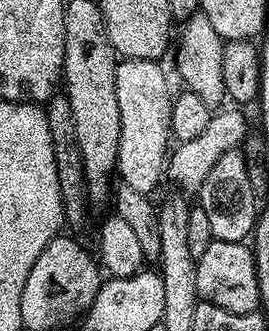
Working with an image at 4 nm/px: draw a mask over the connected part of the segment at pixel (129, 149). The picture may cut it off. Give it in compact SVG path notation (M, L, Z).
M129 58L120 61L115 68L115 83L117 84L117 112L121 112L121 140L119 141L118 177L122 185L133 188L133 192L141 192L148 196L154 195L159 181L164 181L165 167L169 161L169 145L173 135L171 132L171 104L173 89L167 83L167 74L159 67L158 61L137 60Z

